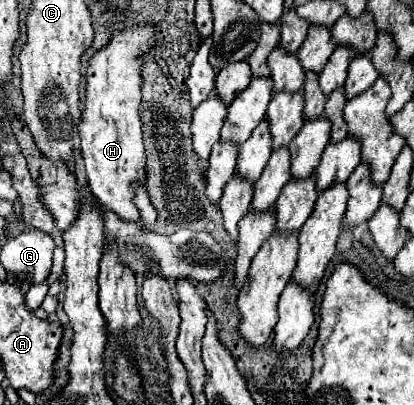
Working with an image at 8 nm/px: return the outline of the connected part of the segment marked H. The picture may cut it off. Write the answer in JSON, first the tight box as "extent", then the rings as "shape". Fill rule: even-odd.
{"extent":[79,25,155,221],"shape":[[[151,25],[115,31],[111,41],[89,59],[87,67],[87,91],[79,123],[85,173],[89,189],[99,205],[115,211],[125,221],[139,221],[131,185],[145,175],[145,151],[139,119],[141,57],[151,47],[155,47],[155,29]]]}

